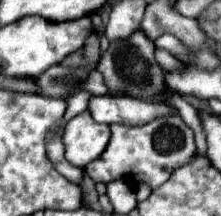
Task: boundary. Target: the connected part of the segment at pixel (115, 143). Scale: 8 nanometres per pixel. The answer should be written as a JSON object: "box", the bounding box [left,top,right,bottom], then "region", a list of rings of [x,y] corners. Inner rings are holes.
{"box":[84,114,196,188],"region":[[[180,114],[164,116],[158,120],[148,122],[142,128],[128,128],[120,124],[110,126],[111,137],[110,144],[106,146],[106,152],[98,156],[98,160],[90,162],[84,170],[94,182],[110,182],[116,178],[128,178],[134,182],[146,182],[150,188],[160,186],[170,172],[176,166],[186,164],[190,158],[196,154],[196,144],[194,144],[194,132],[184,124]],[[172,128],[172,132],[170,132]]]}

